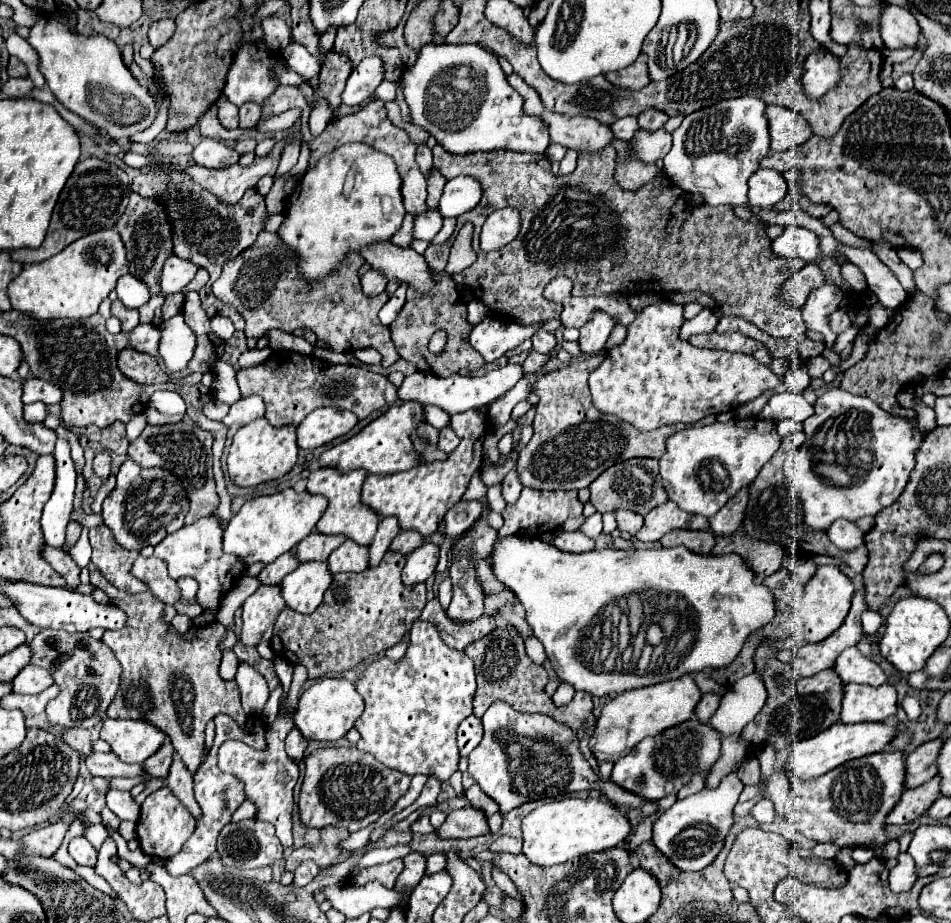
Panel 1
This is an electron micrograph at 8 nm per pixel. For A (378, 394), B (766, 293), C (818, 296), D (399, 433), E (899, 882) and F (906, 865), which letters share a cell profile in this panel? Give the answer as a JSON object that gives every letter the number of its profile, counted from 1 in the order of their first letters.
{"A":1,"B":2,"C":3,"D":4,"E":5,"F":5}

